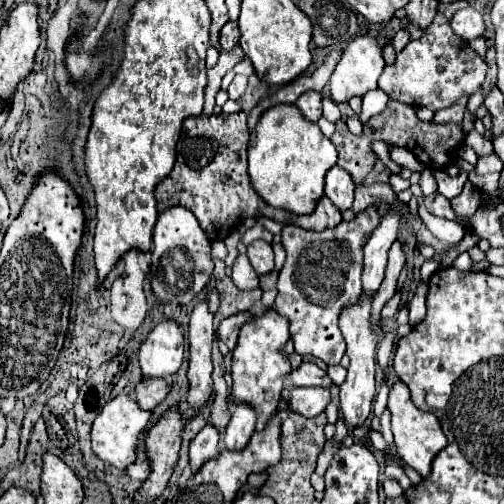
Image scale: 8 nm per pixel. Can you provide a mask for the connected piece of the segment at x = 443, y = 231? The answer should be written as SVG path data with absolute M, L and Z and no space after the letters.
M418 204L418 212L422 222L426 224L426 228L444 244L452 244L452 242L460 242L466 234L466 230L452 220L444 220L444 218L436 218L434 214L430 214L422 204Z

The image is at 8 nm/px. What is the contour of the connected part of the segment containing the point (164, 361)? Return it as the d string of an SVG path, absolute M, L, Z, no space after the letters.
M174 320L160 322L140 344L138 360L146 378L170 378L184 358L184 334Z

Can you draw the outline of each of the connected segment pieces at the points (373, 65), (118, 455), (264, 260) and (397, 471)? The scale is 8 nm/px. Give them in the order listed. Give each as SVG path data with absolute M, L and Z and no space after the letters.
M356 36L342 52L330 76L330 96L336 104L348 102L354 96L364 96L378 88L378 78L384 70L384 58L378 42L370 36Z
M126 394L116 396L112 402L108 402L102 408L102 412L96 416L96 420L92 424L90 436L92 436L94 454L102 462L106 462L118 470L126 470L136 460L136 440L138 440L138 434L146 428L148 420L150 420L150 412L136 408L136 402L130 396L126 396Z
M256 240L248 246L248 258L250 258L250 264L254 266L254 270L258 274L268 274L274 268L272 244L268 244L264 240Z
M386 464L386 478L390 478L390 480L396 480L404 490L408 490L408 486L410 486L410 480L408 480L408 476L404 474L404 470L400 468L400 466L394 466L394 464Z

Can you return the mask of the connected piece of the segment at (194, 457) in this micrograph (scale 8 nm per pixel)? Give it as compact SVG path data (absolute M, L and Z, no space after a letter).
M206 424L196 438L190 442L190 468L196 474L208 460L218 456L218 440L220 434L216 428Z

